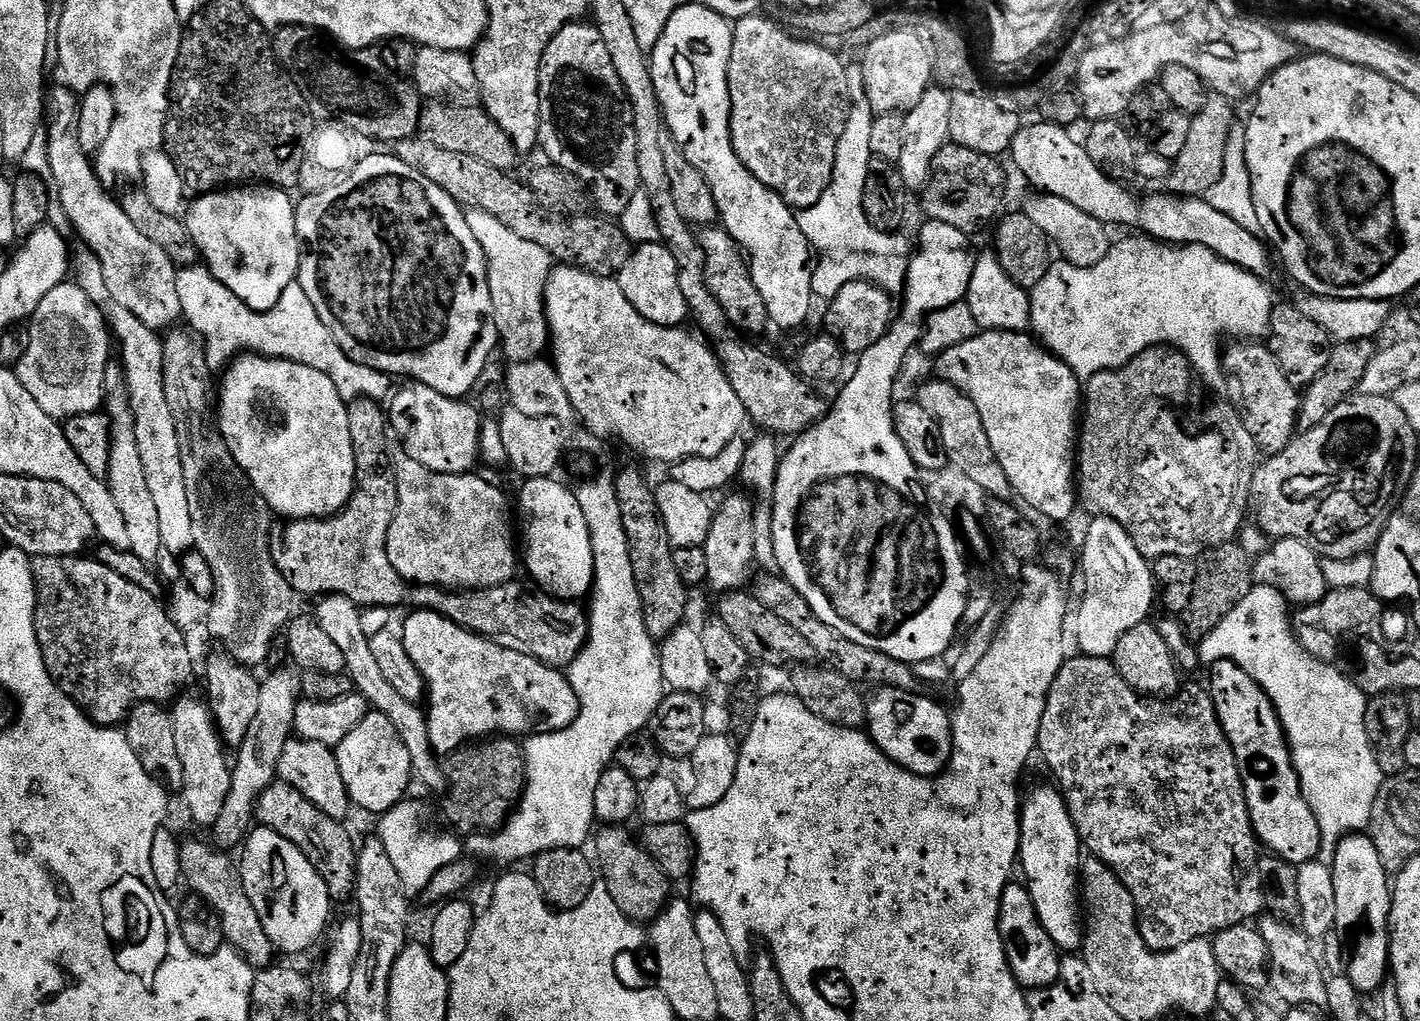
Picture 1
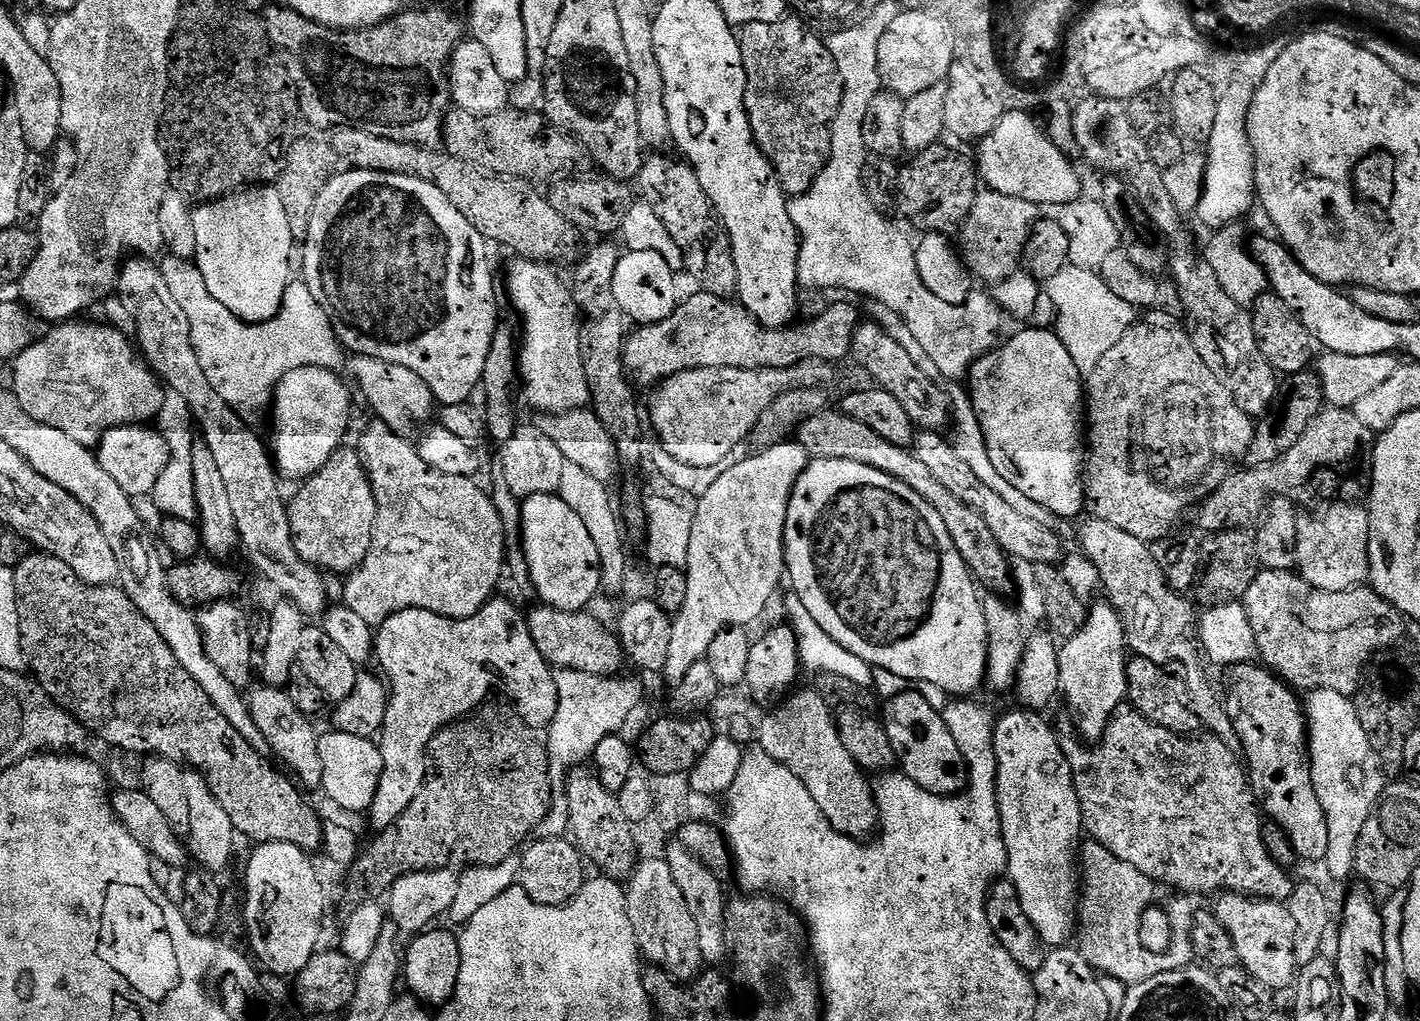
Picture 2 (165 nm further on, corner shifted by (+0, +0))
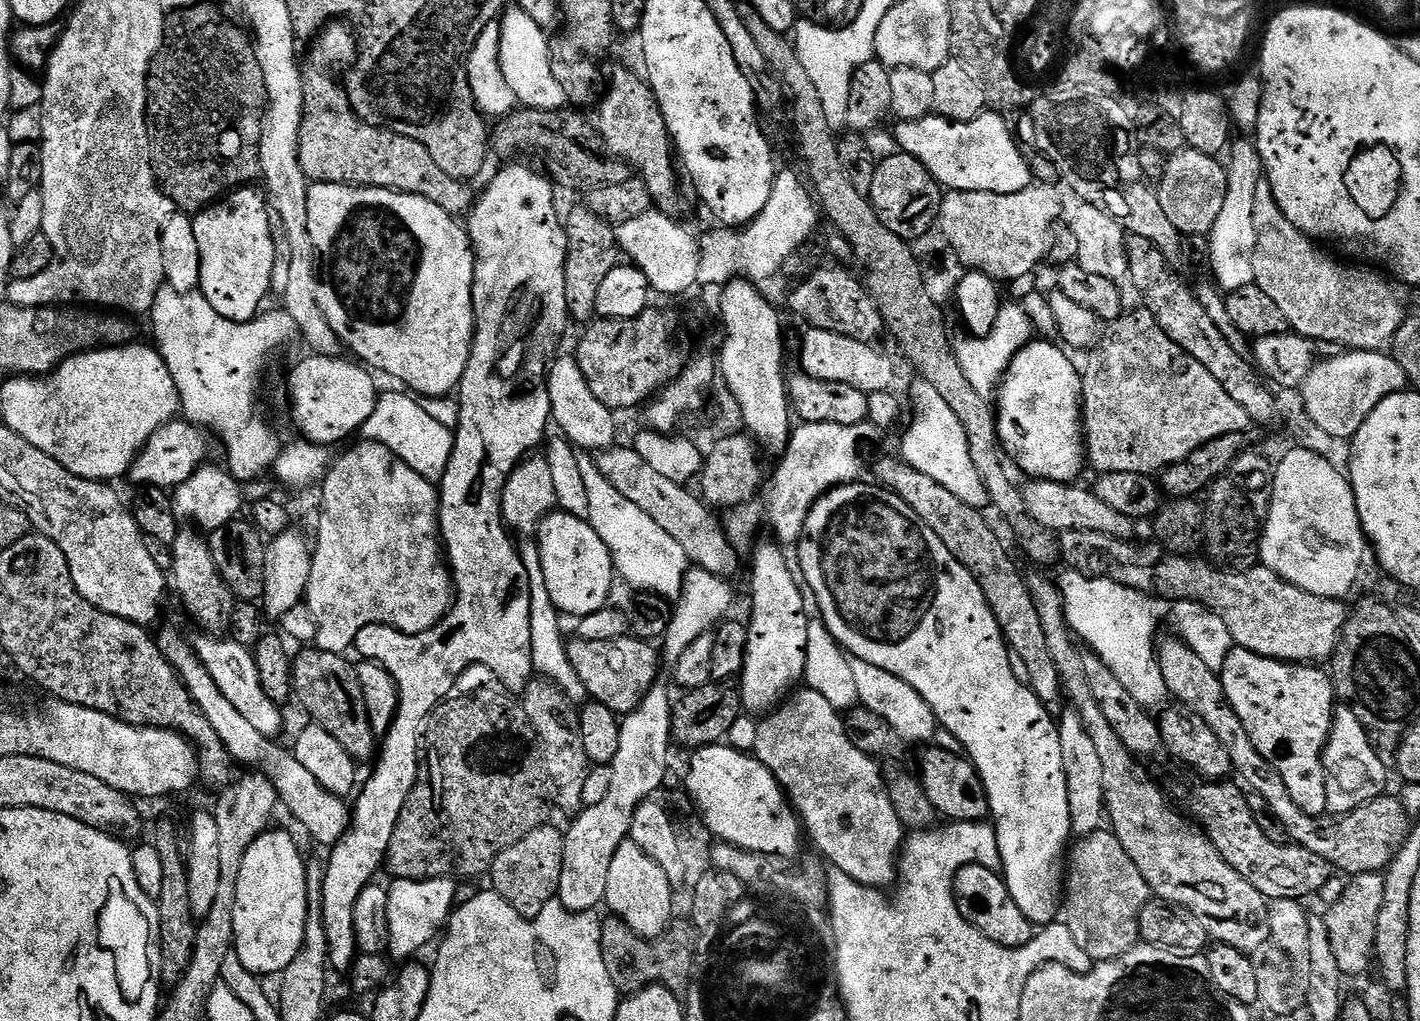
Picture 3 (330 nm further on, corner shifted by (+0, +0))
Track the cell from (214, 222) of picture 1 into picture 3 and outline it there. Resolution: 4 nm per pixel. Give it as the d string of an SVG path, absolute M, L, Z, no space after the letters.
M245 186L227 193L192 222L200 251L198 291L222 318L239 324L256 319L260 303L272 292L274 238L270 238L270 204L263 191L254 189Z

